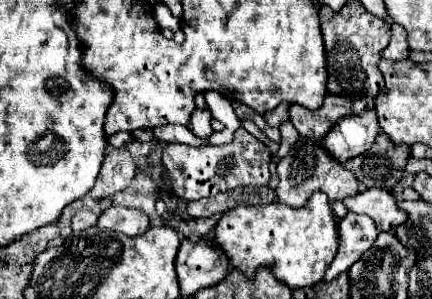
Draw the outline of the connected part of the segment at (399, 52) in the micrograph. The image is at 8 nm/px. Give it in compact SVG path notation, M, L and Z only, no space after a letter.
M393 23L390 25L391 43L387 45L387 49L383 49L383 57L385 59L407 59L409 47L407 47L407 37L405 37L405 29L401 29L401 25Z

